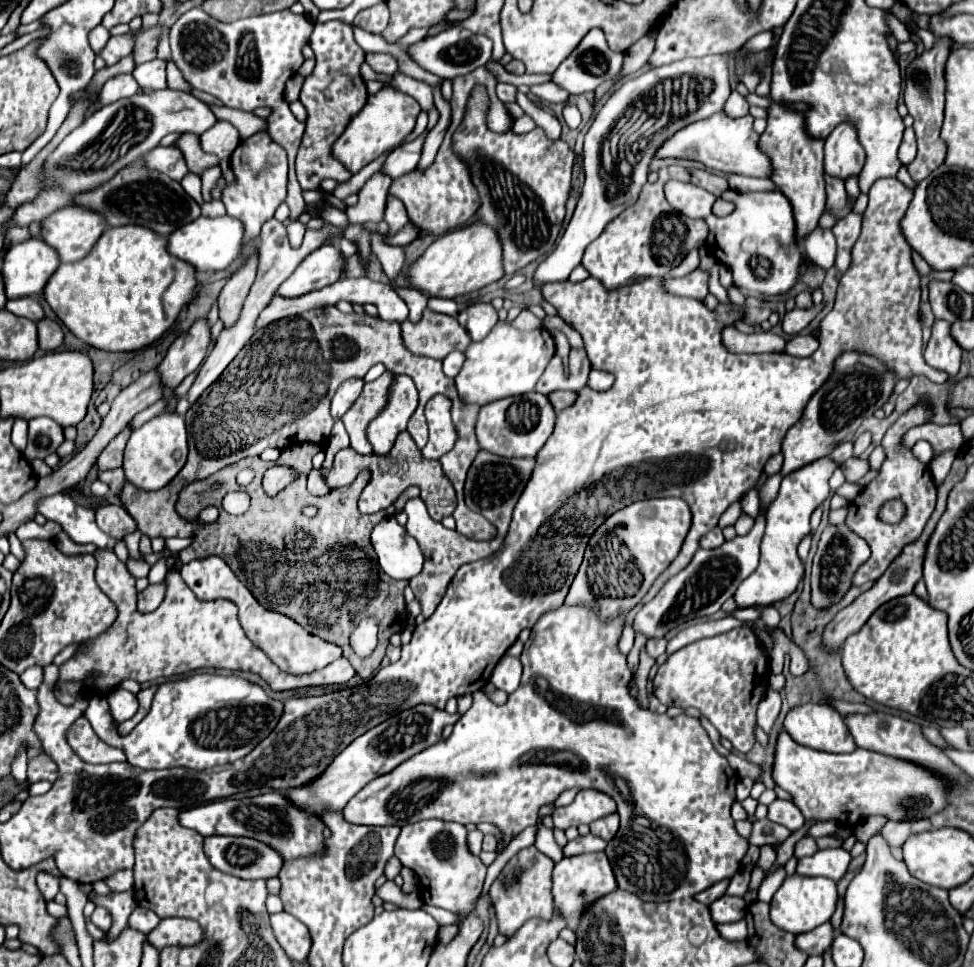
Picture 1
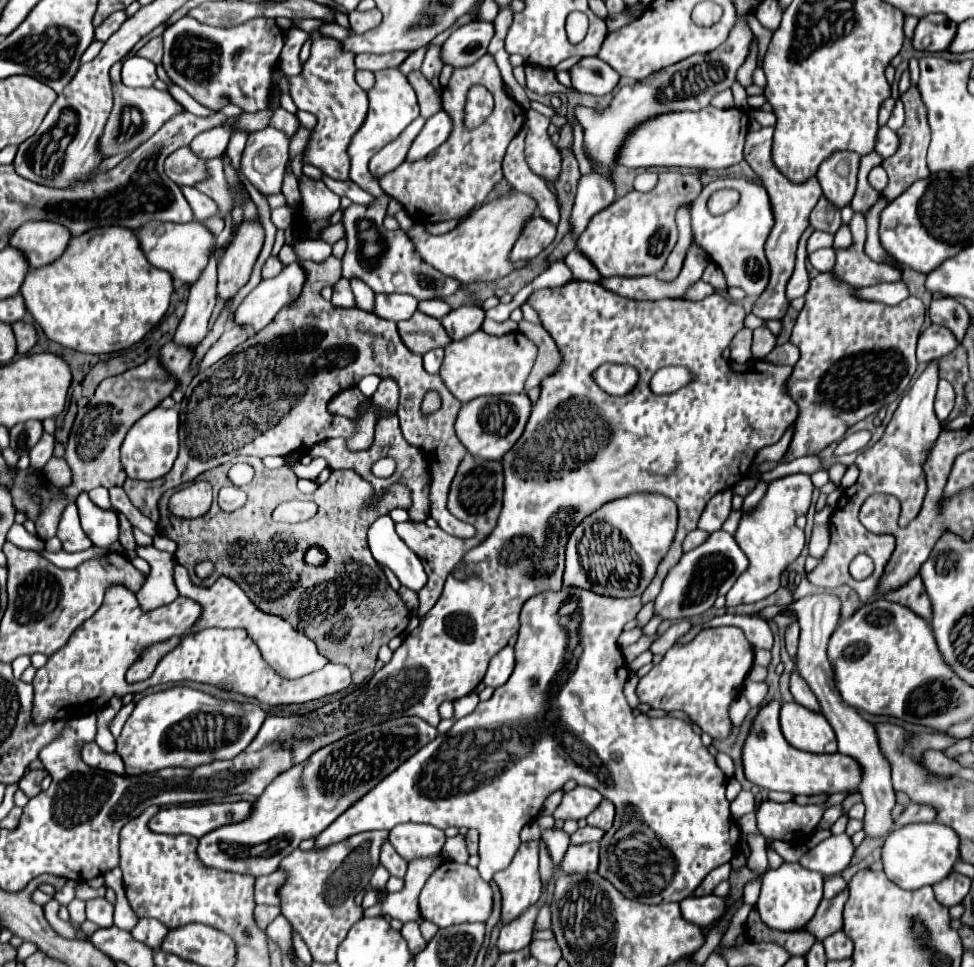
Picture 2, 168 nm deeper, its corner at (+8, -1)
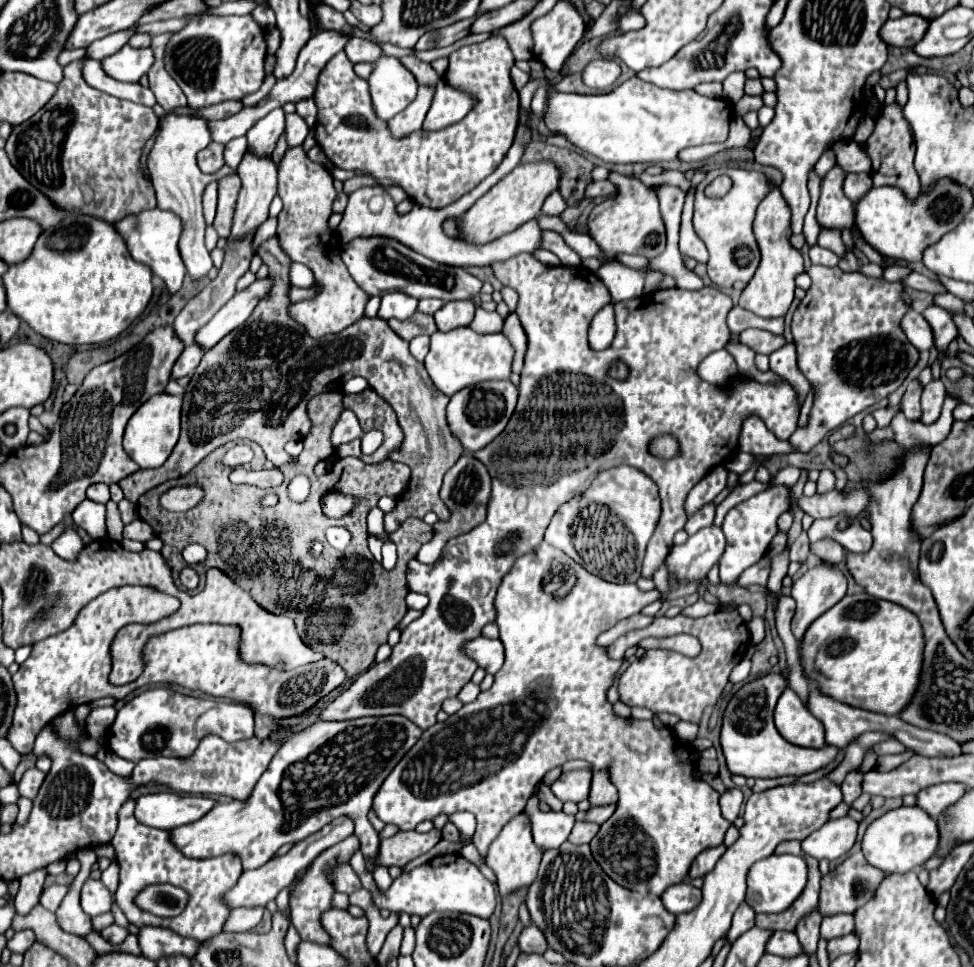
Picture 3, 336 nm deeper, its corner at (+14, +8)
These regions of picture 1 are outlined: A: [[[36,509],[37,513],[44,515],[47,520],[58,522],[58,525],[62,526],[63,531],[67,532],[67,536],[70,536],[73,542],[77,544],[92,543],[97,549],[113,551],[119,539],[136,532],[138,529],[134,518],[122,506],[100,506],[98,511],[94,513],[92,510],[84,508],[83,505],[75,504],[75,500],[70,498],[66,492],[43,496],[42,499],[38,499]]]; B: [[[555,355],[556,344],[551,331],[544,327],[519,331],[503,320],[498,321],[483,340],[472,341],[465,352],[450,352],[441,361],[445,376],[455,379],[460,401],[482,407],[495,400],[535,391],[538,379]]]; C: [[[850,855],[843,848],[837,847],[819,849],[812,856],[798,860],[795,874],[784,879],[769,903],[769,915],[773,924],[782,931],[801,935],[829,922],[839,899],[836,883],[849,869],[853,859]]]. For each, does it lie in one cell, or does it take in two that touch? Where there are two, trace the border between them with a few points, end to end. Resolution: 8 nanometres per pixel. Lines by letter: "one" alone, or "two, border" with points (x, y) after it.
A: two, border (95, 513), (95, 523), (107, 534), (118, 539)
B: two, border (464, 353), (464, 361), (455, 378)
C: two, border (795, 873), (806, 876), (829, 877), (836, 882)

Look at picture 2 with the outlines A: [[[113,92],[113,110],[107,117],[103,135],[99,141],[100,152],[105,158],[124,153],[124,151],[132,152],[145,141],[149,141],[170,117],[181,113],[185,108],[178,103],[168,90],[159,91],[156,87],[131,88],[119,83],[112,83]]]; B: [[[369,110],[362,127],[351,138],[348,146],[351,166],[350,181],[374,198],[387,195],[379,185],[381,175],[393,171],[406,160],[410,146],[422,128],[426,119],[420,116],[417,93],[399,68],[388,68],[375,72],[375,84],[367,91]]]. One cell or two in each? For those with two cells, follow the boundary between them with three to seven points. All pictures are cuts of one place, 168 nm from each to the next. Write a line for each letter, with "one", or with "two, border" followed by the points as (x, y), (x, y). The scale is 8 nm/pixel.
A: one
B: two, border (419, 116), (386, 143), (369, 160), (368, 169), (378, 178)

